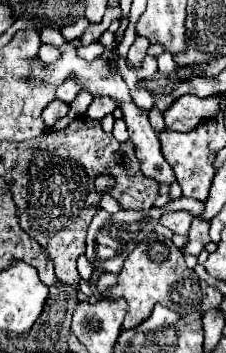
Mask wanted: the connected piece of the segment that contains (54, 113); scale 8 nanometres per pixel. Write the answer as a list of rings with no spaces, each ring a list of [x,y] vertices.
[[[50,102],[50,106],[46,106],[46,110],[42,112],[42,120],[46,122],[46,126],[54,126],[58,120],[62,120],[68,114],[70,106],[66,102]]]

